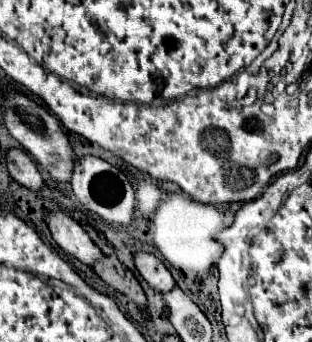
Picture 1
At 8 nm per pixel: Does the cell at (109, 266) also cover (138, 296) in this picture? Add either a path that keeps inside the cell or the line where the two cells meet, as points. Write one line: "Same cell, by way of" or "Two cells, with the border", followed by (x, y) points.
Same cell, by way of (128, 291)

